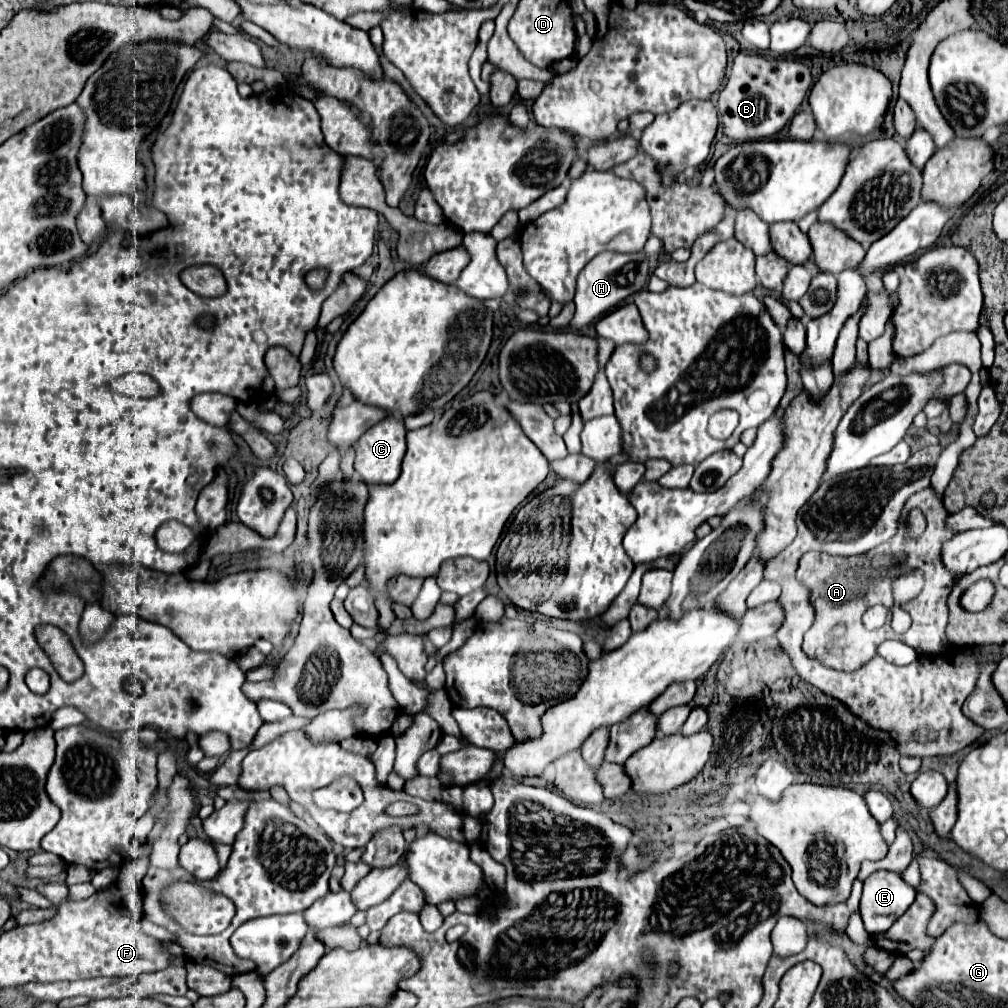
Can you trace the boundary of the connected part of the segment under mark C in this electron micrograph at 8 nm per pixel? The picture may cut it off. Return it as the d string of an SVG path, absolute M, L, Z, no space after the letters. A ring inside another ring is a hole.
M388 415L374 427L370 427L356 443L356 461L354 469L358 471L364 483L394 483L400 475L402 457L406 453L406 427L400 417Z

